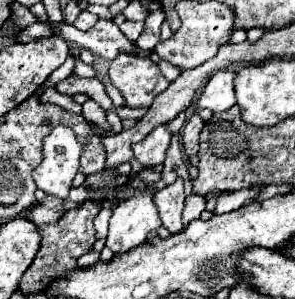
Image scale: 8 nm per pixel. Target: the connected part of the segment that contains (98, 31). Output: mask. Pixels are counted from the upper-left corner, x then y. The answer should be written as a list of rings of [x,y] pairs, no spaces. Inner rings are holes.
[[[100,19],[92,29],[80,31],[74,25],[60,21],[60,23],[50,23],[46,25],[64,41],[70,41],[82,49],[92,51],[94,55],[102,55],[106,59],[114,59],[118,53],[134,53],[134,45],[124,37],[124,33],[118,29],[118,25],[110,19]]]

